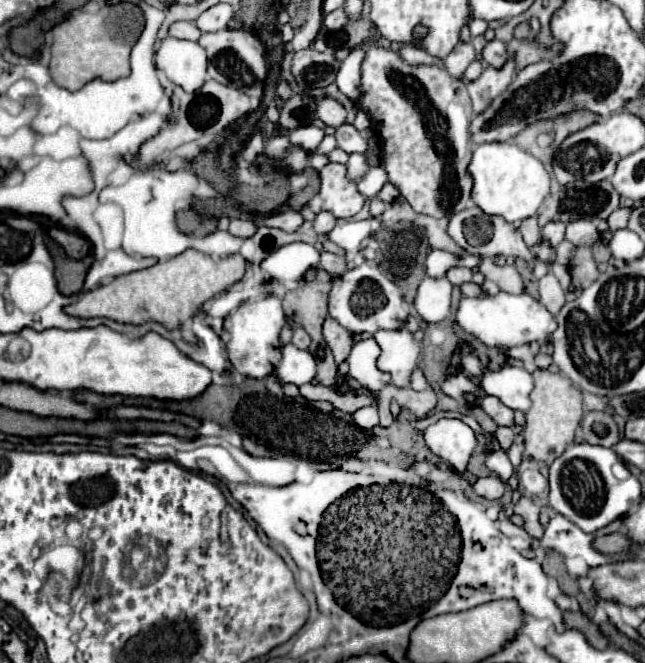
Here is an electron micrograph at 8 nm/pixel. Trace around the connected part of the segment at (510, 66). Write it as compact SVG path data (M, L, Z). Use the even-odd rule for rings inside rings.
M508 60L502 70L486 68L482 76L474 82L468 82L468 94L474 104L474 114L484 112L494 98L498 98L512 82L514 76L514 60Z

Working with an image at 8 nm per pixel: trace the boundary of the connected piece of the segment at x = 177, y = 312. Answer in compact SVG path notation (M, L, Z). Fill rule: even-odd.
M186 250L150 268L116 276L110 284L104 284L92 292L84 292L80 298L78 294L72 296L74 304L68 304L64 312L78 318L104 316L124 324L158 322L168 330L176 330L182 328L182 324L192 318L196 308L200 308L208 298L220 294L220 290L226 290L236 280L240 280L244 276L244 270L246 260L240 254L232 254L222 260L212 260L210 256L198 250Z

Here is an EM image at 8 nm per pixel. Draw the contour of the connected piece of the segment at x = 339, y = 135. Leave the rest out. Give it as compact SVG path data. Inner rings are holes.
M342 124L336 128L336 140L338 140L338 148L342 148L348 154L354 152L366 152L366 140L362 138L362 134L352 126L352 124Z

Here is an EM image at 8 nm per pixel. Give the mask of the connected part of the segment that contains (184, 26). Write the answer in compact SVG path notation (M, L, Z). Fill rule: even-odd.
M180 20L180 22L174 22L174 24L170 26L170 34L172 34L174 38L182 38L182 40L198 40L202 32L196 28L194 22L184 22L184 20Z

